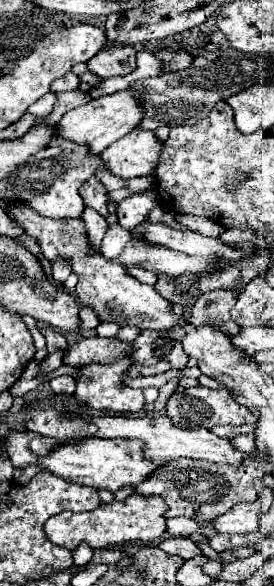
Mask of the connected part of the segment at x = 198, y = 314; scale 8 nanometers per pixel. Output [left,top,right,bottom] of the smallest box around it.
[190,289,240,337]

